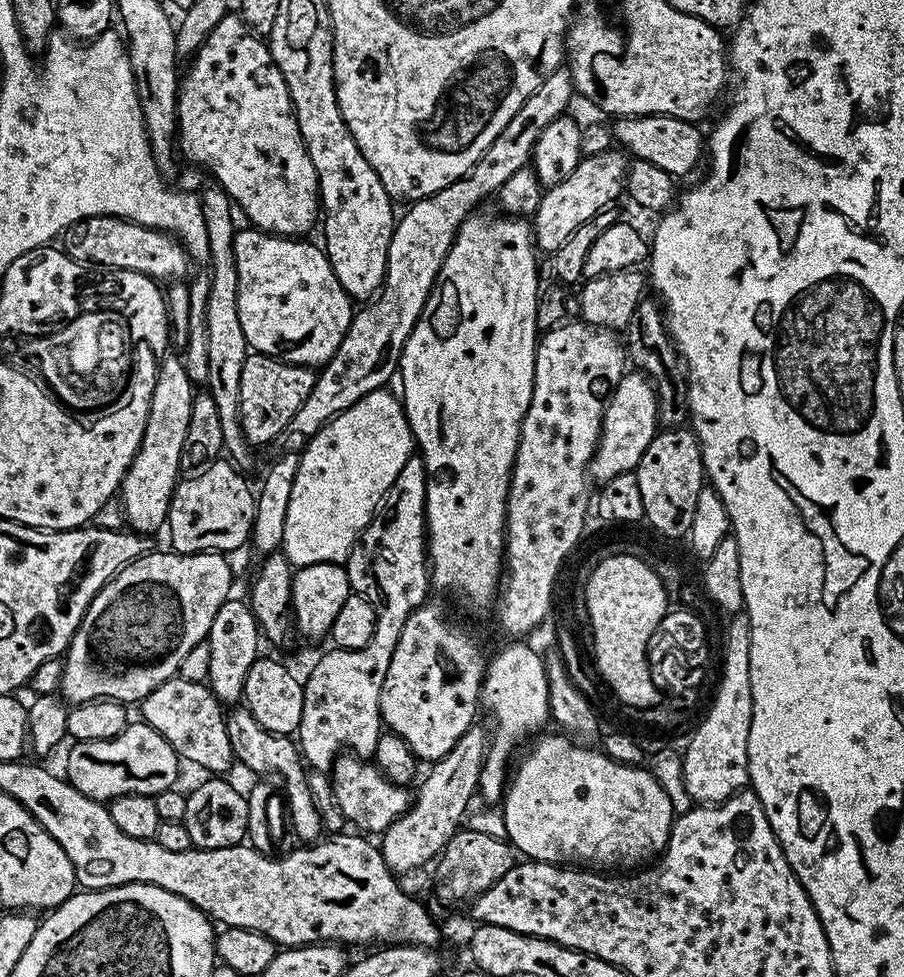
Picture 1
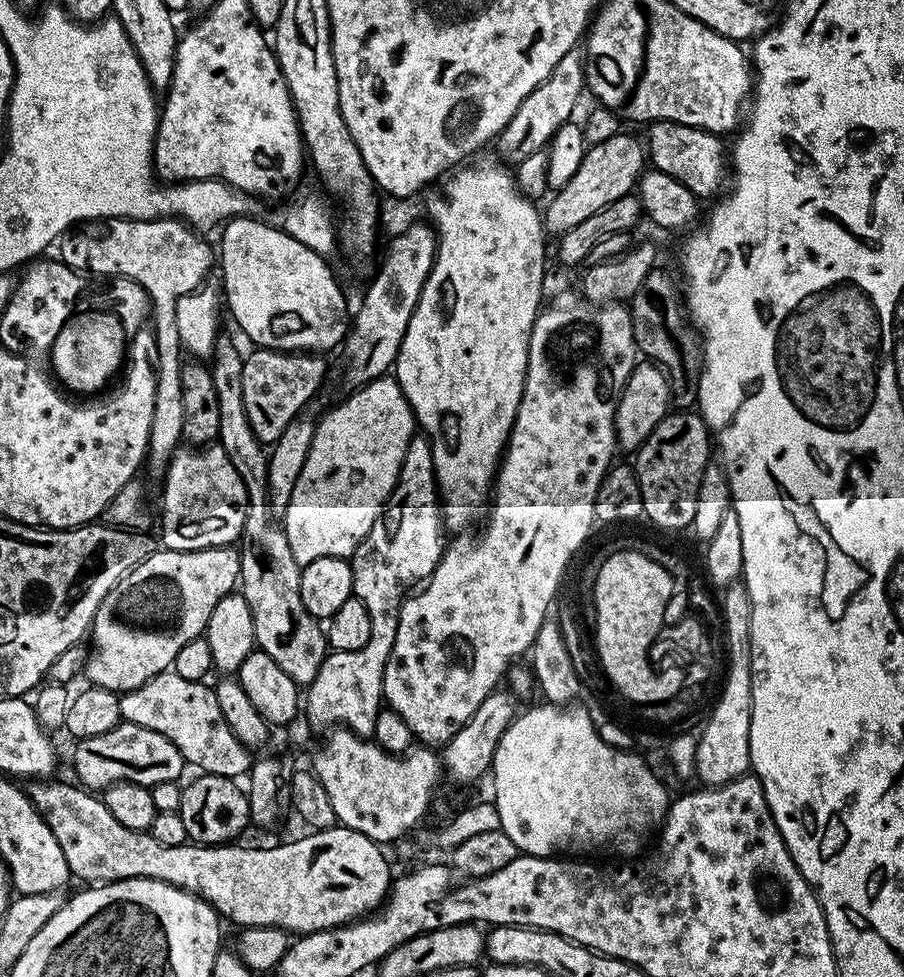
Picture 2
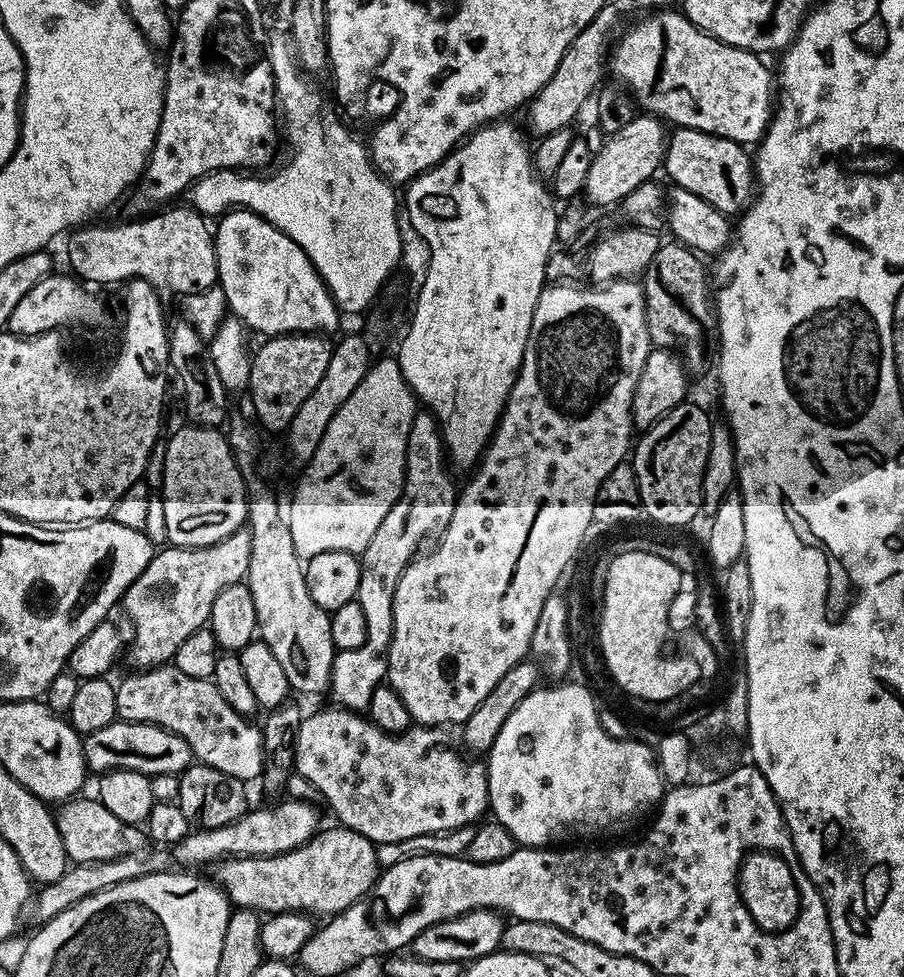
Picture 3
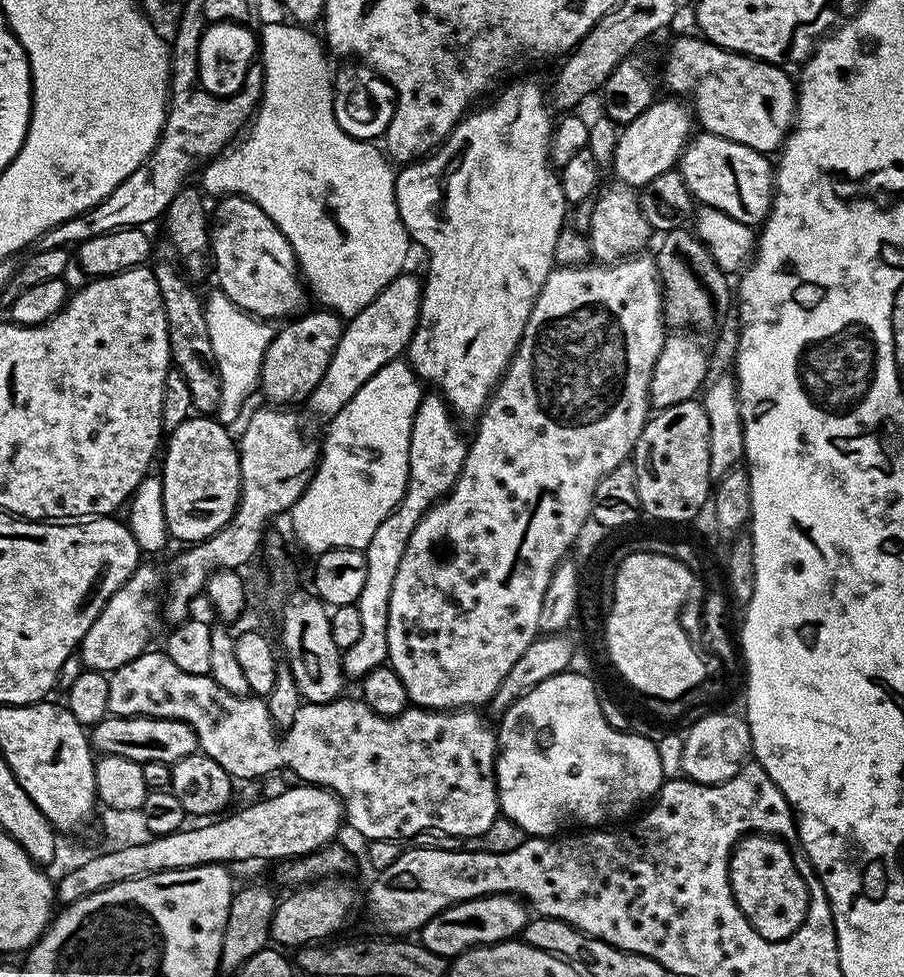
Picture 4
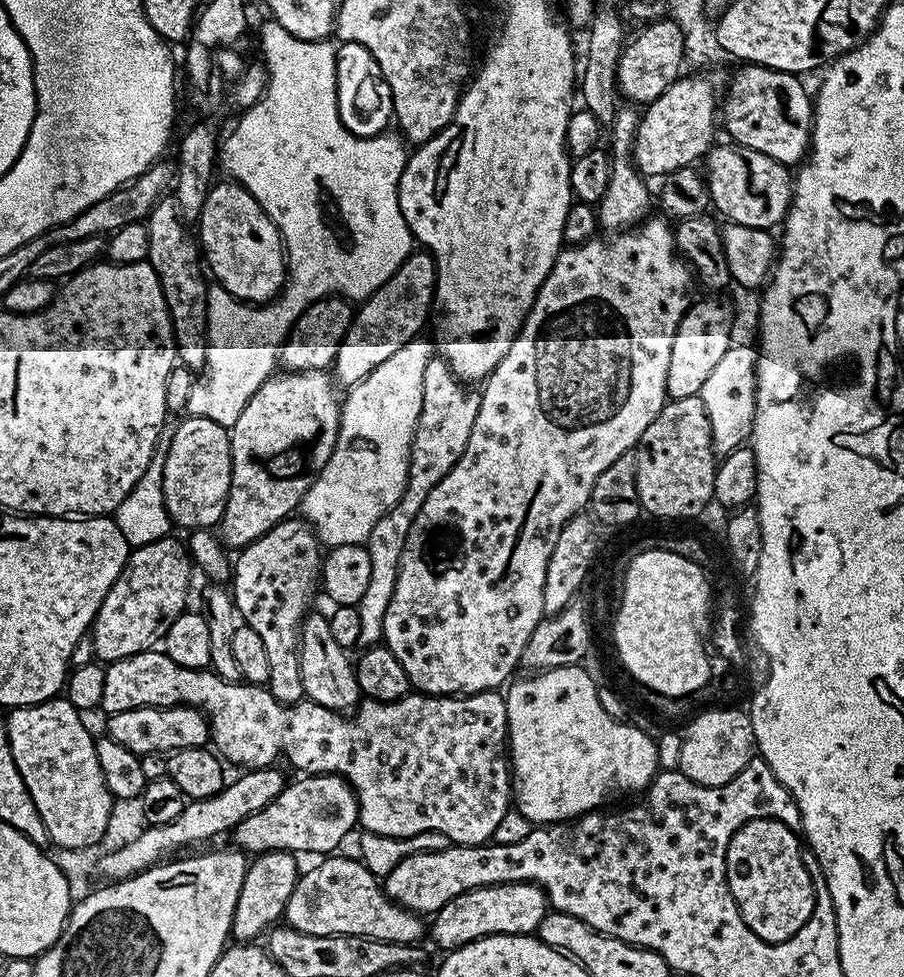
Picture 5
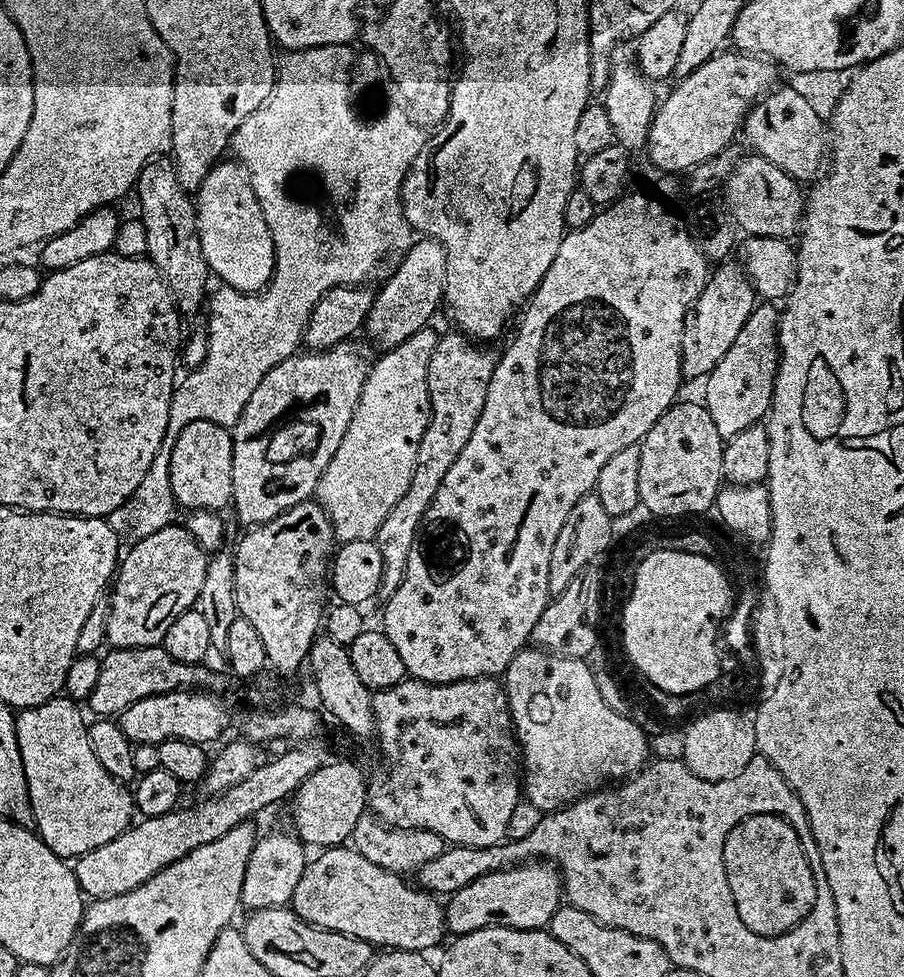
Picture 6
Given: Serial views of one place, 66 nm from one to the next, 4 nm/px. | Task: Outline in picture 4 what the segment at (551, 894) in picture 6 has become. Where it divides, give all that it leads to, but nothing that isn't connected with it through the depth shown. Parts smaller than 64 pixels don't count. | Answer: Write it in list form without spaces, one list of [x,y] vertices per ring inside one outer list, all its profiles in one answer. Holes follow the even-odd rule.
[[[501,894],[498,896],[479,896],[473,900],[463,900],[457,904],[452,904],[446,910],[442,910],[430,922],[426,922],[420,927],[418,933],[419,943],[426,946],[426,950],[434,950],[434,954],[442,954],[449,958],[461,956],[464,952],[470,951],[471,948],[481,948],[487,944],[503,944],[505,940],[511,940],[519,937],[528,925],[530,919],[530,909],[523,900]]]

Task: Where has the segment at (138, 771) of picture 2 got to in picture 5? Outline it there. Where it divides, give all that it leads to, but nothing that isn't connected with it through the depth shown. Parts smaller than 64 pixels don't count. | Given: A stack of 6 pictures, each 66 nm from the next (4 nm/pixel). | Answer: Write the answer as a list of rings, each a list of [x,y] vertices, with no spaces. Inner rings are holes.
[[[179,704],[173,708],[135,708],[111,713],[107,717],[106,735],[114,738],[114,742],[122,742],[126,750],[135,756],[146,754],[171,754],[187,748],[203,748],[209,743],[208,719],[196,708],[187,708]]]

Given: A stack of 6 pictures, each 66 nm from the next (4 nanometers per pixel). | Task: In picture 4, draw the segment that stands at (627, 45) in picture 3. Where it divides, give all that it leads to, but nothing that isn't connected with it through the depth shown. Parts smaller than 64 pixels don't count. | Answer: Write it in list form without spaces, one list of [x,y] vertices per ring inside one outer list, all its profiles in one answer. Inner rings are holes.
[[[680,36],[672,44],[672,57],[664,68],[664,84],[672,91],[669,93],[676,98],[692,96],[691,107],[703,131],[713,132],[730,142],[750,146],[765,154],[772,154],[772,151],[775,153],[788,139],[796,118],[798,88],[793,77],[791,80],[781,65],[768,64],[765,60],[756,60],[753,56],[743,56],[741,52],[719,48],[717,44],[696,36]]]

